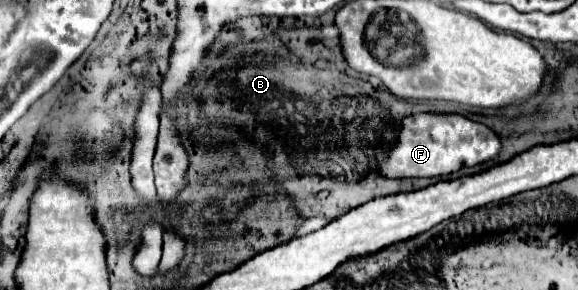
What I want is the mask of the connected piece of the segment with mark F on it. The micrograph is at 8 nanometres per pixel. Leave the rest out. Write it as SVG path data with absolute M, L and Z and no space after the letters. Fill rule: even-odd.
M419 113L401 121L401 133L391 145L389 159L377 165L381 177L413 179L413 177L441 177L459 171L461 167L475 167L495 159L501 153L503 141L489 127L469 121L455 113Z

